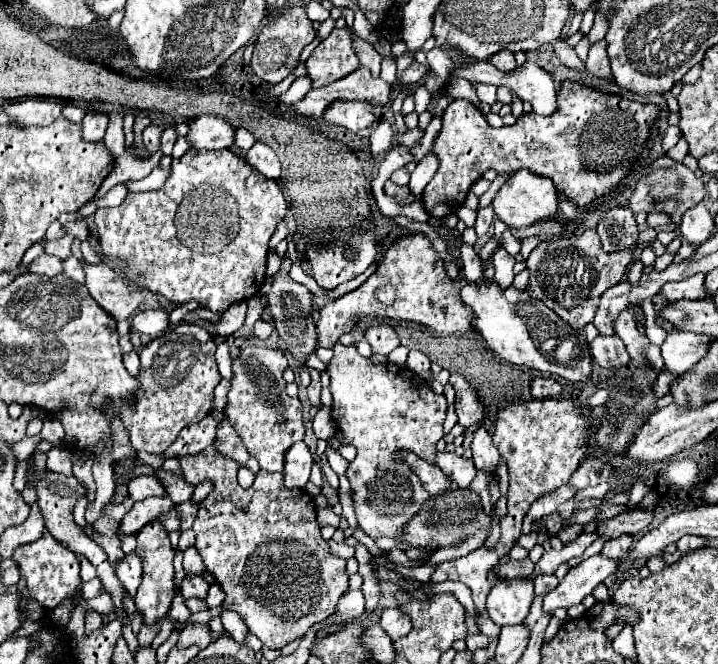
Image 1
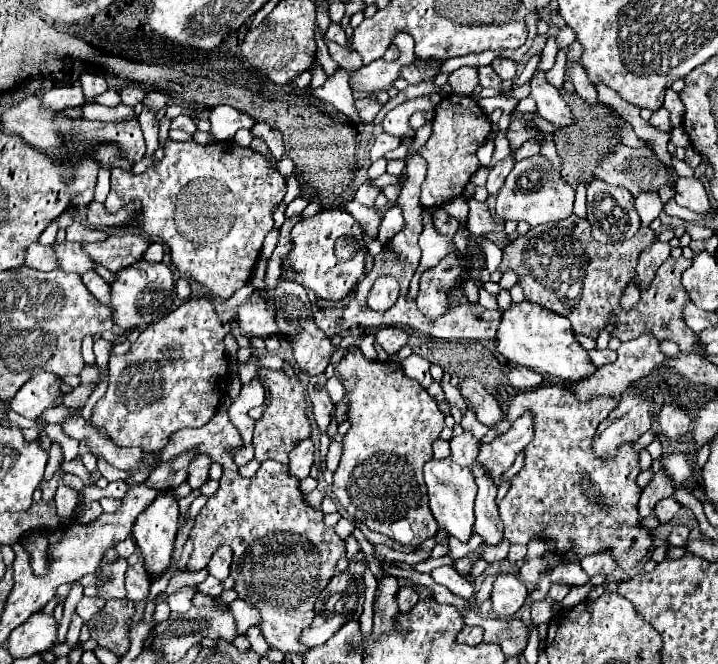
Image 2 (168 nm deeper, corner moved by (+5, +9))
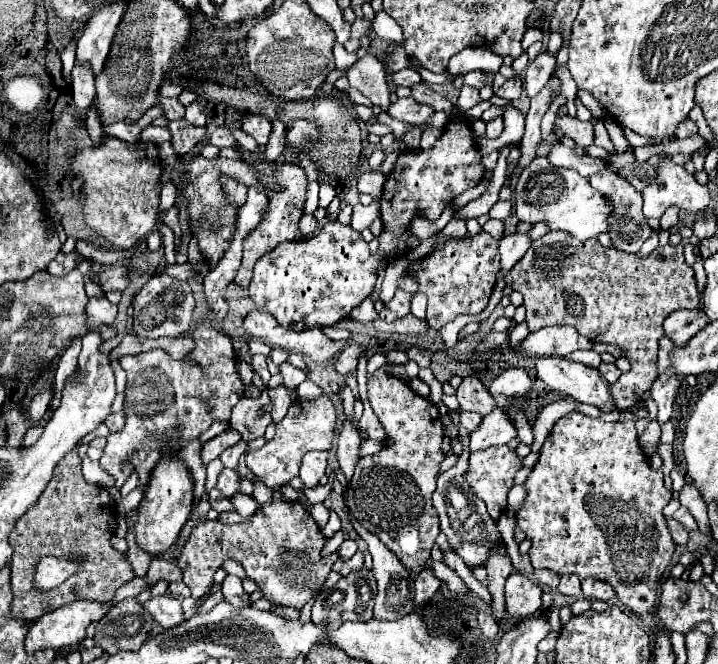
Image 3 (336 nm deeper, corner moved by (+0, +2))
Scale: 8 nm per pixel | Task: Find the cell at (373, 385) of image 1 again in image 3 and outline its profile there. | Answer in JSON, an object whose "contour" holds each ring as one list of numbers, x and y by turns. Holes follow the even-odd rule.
{"contour":[[382,370,368,376,368,400,384,426,388,444,378,454,358,460,348,482,346,506,350,514,368,532,376,534,412,574,418,574,430,558,434,540,440,534,432,492,436,490,440,464,446,458,442,452,444,424,438,408,428,398,418,396,408,382]]}

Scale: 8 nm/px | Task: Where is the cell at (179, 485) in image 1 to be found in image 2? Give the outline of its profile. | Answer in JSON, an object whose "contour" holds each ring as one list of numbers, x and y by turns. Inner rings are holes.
{"contour":[[201,453,193,459,193,465,189,465,189,483,193,489,199,489,203,483,209,481,209,467,211,467,211,457]]}

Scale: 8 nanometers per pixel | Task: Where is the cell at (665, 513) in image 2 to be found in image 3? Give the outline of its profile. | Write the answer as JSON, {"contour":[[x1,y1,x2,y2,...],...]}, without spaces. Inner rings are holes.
{"contour":[[680,508,680,510,674,514,674,518,676,518,686,530,698,530,698,522,694,520,694,516,692,516,686,508]]}

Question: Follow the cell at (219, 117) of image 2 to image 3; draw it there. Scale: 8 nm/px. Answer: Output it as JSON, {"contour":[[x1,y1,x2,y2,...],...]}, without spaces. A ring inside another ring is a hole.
{"contour":[[246,114,246,116,242,118,240,128,242,128,246,134,250,134,260,146,264,146,264,144,268,142,268,134,270,134,272,124,270,124,270,120,268,120,266,116,260,116,260,114]]}

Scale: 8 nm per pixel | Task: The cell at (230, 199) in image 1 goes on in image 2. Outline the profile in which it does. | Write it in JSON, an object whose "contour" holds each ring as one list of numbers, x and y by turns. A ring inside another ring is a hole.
{"contour":[[167,139,163,147,163,161,145,173,133,175,123,169,111,169,111,191,105,209,115,213,131,199,139,199,143,209,135,219,135,227,141,229,145,237,159,237,171,249,175,269,191,275,189,279,205,287,207,293,229,299,251,279,263,239,273,229,273,207,279,205,285,195,285,177,279,173,277,165,269,167,267,157,249,147,239,147,235,141,217,141,205,147,195,141,179,143]]}

